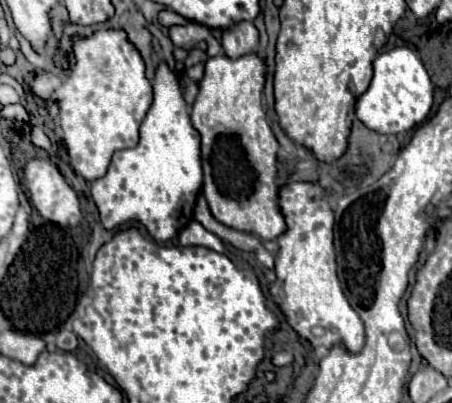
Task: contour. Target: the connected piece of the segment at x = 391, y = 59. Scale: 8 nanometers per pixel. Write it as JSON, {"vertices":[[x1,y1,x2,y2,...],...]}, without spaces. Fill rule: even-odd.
{"vertices":[[395,47,379,53,373,61,373,79,369,89,357,101,357,119,377,133,403,133,419,125,431,111,433,85,415,51,409,47]]}

